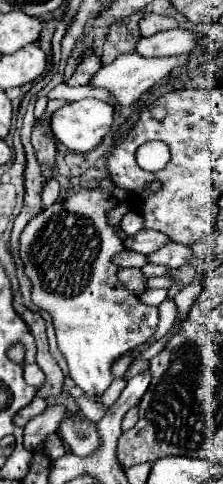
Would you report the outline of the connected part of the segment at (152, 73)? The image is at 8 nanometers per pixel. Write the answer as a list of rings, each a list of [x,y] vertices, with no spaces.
[[[136,53],[132,55],[120,55],[110,65],[102,65],[102,69],[90,79],[90,87],[100,87],[106,89],[118,105],[130,105],[134,103],[144,91],[148,91],[154,83],[164,79],[168,73],[172,73],[176,67],[184,65],[188,61],[188,55],[178,55],[178,57],[156,57],[156,59],[144,59]]]

